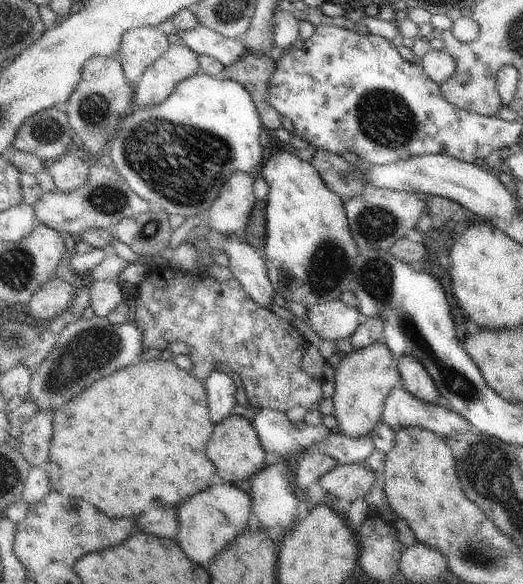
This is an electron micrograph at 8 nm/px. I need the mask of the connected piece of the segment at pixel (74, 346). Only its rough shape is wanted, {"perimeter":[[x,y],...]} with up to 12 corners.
{"perimeter":[[80,317],[33,371],[37,412],[148,356],[143,329]]}

